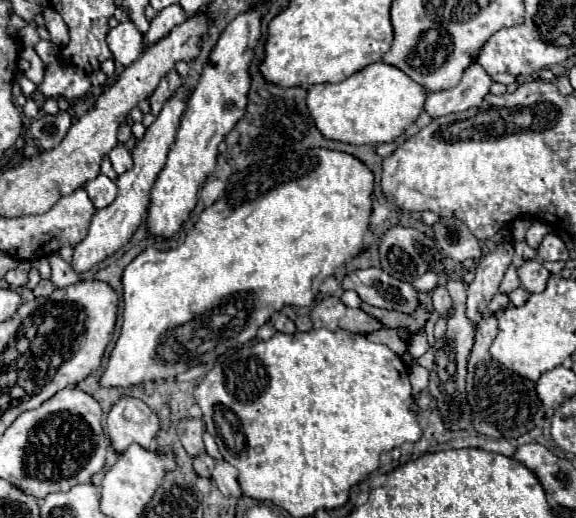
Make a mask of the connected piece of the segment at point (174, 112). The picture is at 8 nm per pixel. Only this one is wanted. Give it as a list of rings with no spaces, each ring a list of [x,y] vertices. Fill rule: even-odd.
[[[179,86],[177,92],[165,102],[165,106],[159,112],[157,120],[147,128],[145,136],[135,142],[135,148],[131,152],[135,164],[133,164],[131,170],[123,172],[117,178],[119,194],[117,194],[115,202],[109,204],[107,208],[101,208],[101,210],[95,212],[95,216],[91,220],[91,226],[89,226],[89,232],[87,232],[87,238],[81,244],[77,244],[75,250],[73,250],[71,266],[73,266],[73,270],[77,274],[89,272],[93,266],[97,266],[99,262],[103,262],[105,258],[109,258],[113,252],[117,252],[121,246],[125,246],[131,240],[133,232],[143,222],[143,216],[145,216],[147,206],[149,206],[151,186],[157,180],[157,174],[161,172],[161,168],[165,166],[167,152],[169,152],[171,144],[175,142],[179,120],[181,120],[185,108],[187,108],[187,98],[189,98],[189,88],[187,86]]]

